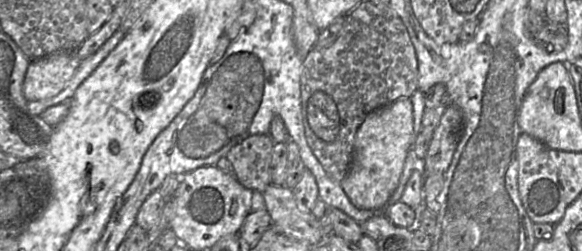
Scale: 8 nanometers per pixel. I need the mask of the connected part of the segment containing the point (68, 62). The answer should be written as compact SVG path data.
M58 52L30 61L23 95L27 101L39 101L57 95L72 78L81 60L74 52Z

